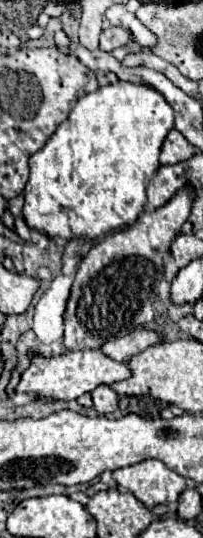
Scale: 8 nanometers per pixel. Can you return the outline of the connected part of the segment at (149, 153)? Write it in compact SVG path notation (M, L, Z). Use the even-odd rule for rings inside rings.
M117 81L83 95L71 109L67 121L47 139L45 147L29 159L29 181L25 185L23 219L29 227L49 237L97 239L111 229L131 225L147 203L147 185L159 169L159 153L167 133L173 129L173 109L165 97L143 83Z

